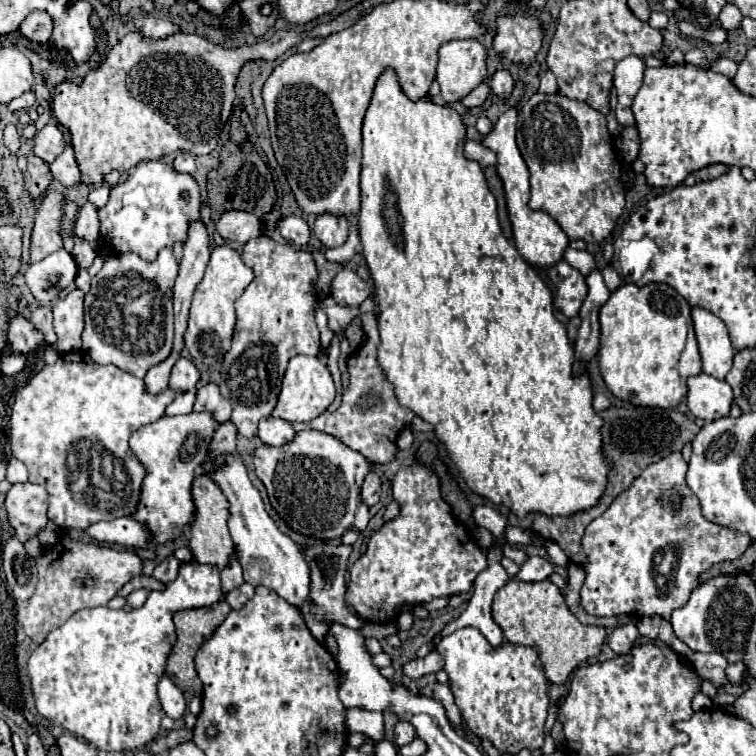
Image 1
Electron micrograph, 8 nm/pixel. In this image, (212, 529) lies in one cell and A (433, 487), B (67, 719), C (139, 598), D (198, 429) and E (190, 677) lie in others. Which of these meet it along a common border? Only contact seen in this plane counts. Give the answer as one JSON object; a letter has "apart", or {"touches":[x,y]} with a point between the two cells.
{"A":"apart","B":{"touches":[207,564]},"C":"apart","D":{"touches":[193,497]},"E":"apart"}

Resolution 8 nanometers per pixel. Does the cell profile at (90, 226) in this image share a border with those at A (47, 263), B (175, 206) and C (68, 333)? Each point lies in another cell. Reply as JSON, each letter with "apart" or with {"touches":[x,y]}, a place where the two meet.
{"A":"apart","B":{"touches":[99,227]},"C":"apart"}

